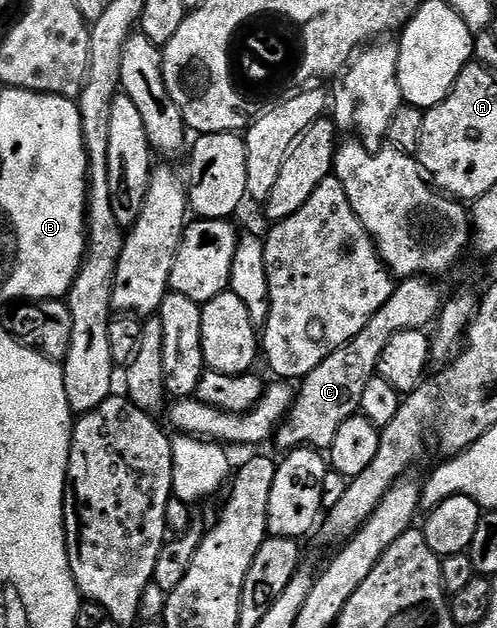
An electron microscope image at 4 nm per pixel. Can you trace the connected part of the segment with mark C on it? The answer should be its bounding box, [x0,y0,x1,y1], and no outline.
[273,277,445,452]

